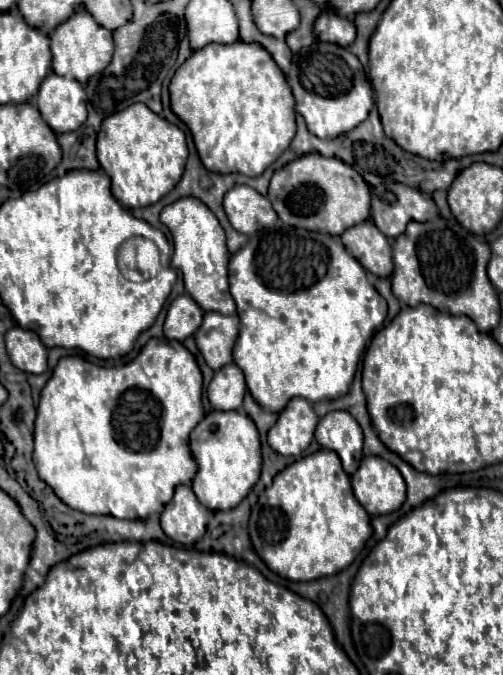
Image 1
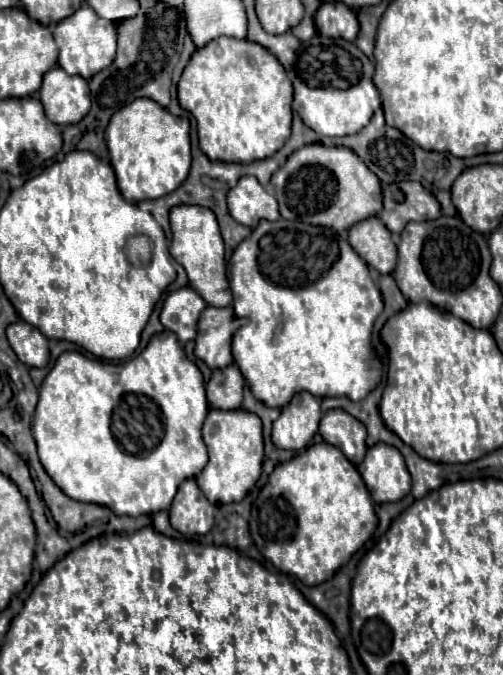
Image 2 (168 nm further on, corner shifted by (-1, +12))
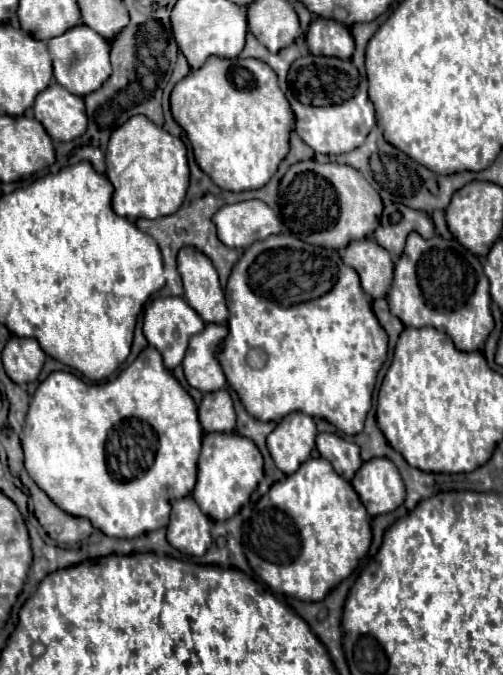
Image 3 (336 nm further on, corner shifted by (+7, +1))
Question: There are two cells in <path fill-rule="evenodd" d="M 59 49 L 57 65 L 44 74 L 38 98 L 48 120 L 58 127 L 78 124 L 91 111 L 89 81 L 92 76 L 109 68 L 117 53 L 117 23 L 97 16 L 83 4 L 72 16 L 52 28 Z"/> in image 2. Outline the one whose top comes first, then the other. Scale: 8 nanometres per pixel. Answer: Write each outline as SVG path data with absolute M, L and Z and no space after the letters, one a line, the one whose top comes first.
M83 4L72 16L52 28L53 37L59 49L57 66L69 75L82 76L90 81L92 76L109 68L117 53L117 23L97 16L96 11Z
M57 65L44 74L38 98L43 104L44 114L48 120L58 127L78 124L91 111L89 81L83 79L82 76L69 75Z

